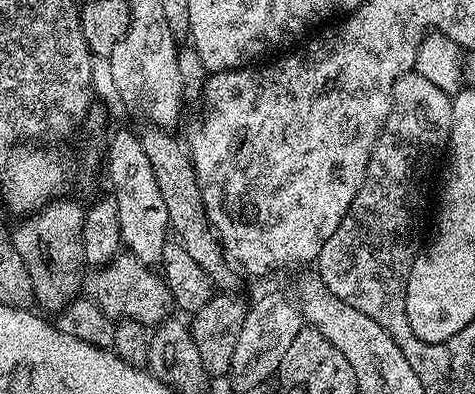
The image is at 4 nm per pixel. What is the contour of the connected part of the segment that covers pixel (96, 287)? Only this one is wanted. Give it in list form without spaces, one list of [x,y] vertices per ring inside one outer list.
[[[119,252],[105,266],[91,269],[83,277],[82,288],[85,297],[93,298],[94,303],[101,308],[109,318],[138,322],[141,326],[153,328],[160,322],[171,317],[175,309],[170,289],[163,282],[157,269],[148,267],[136,256],[128,252]]]

